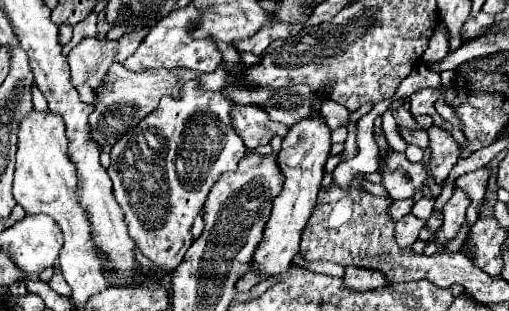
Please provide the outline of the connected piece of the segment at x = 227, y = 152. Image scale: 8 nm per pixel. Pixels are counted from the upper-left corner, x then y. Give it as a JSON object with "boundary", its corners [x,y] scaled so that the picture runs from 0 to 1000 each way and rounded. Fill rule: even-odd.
{"boundary":[[[367,264],[356,289],[352,322],[320,315],[312,347],[273,392],[261,437],[242,437],[218,476],[218,534],[210,540],[210,553],[222,579],[226,637],[246,682],[253,752],[289,830],[297,830],[305,849],[320,855],[332,875],[340,875],[356,849],[363,810],[379,778],[371,740],[383,695],[399,669],[407,611],[438,553],[462,547],[470,514],[481,502],[485,476],[477,450],[462,431],[462,418],[454,418],[454,341],[458,328],[442,302],[403,296],[387,283],[387,264]]]}

